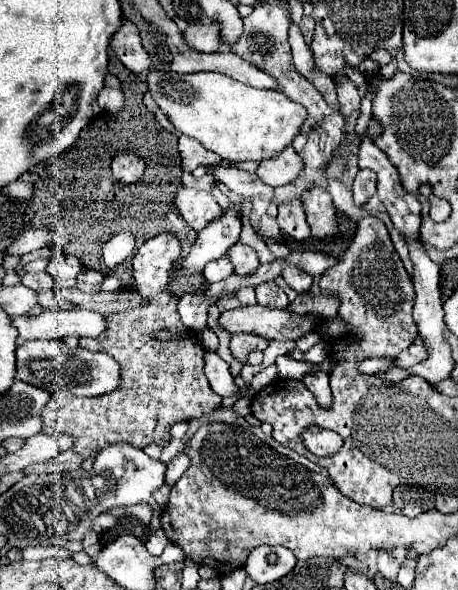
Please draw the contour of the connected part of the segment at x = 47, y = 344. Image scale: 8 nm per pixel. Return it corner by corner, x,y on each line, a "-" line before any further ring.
23,341
17,345
17,379
49,393
69,391
79,397
111,393
119,385
119,363
107,353
91,353
83,347
69,349
63,341

